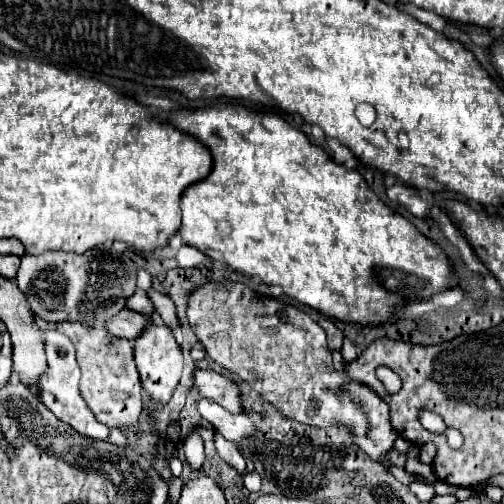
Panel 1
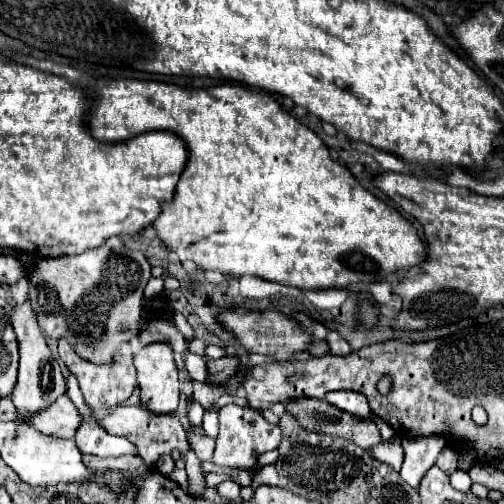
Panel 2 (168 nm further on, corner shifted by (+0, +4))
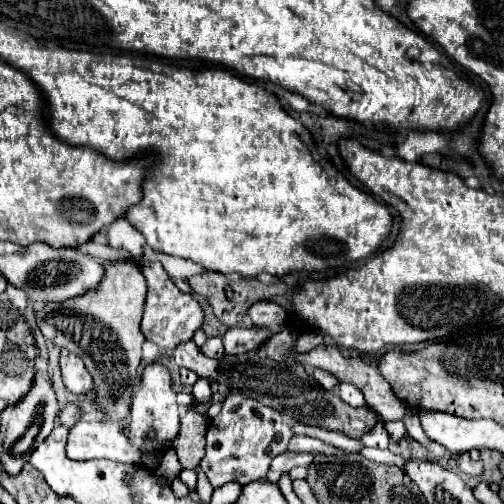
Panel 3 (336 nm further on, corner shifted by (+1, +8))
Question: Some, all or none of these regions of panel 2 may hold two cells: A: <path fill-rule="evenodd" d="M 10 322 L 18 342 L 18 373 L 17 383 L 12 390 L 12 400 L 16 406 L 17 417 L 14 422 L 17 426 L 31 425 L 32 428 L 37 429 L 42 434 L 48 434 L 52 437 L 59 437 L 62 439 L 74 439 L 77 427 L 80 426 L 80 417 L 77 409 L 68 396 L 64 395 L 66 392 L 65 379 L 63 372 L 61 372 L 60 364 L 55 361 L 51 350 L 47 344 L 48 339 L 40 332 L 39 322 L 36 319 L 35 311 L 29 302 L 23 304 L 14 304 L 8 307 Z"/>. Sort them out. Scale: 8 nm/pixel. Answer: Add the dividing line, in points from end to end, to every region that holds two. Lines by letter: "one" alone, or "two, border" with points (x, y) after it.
A: two, border (63, 395), (61, 394), (53, 402), (33, 412), (28, 417), (29, 423)

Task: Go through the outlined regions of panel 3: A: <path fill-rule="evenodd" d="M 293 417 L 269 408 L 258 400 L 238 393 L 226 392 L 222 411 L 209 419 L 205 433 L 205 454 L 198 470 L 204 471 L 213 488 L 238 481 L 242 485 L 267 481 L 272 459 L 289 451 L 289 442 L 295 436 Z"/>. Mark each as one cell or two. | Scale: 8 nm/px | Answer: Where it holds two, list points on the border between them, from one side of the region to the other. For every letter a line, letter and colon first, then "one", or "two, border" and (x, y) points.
A: one

